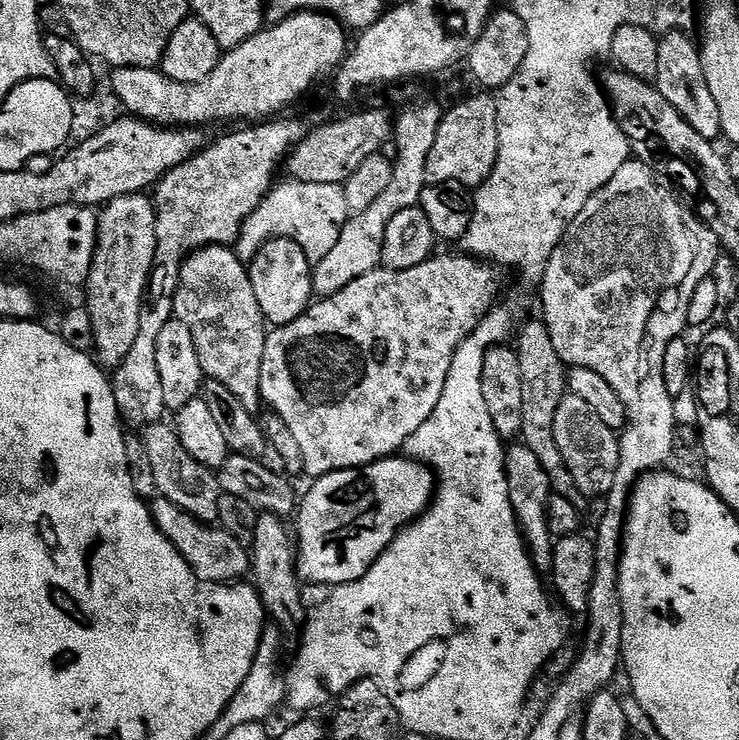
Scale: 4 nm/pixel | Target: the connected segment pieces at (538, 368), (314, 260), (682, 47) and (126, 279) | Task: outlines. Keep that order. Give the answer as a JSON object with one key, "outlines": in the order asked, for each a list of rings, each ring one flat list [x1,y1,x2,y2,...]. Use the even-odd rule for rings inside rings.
{"outlines":[[[536,318,521,332,519,329,514,347,522,362,522,443,538,454,538,462,542,462,542,470,546,470,555,495,570,498,576,508,583,509,586,503,584,492,578,490,570,470,566,470,566,462,562,462,562,453,558,451,558,441,554,439,554,414,558,410,558,402,562,402,568,392,566,366,562,358,558,358,558,350,554,350,550,330,544,325,543,319]],[[289,179,287,183,277,183,254,210,254,214,245,218,244,225,240,227,240,236,234,245,234,251,241,260,250,262,266,241,273,236,282,236,298,242,298,246,306,250,306,258,315,266,322,262,322,258,326,258,326,254,330,254,334,242,338,242,341,225,338,220,336,224,337,185,293,179]],[[684,30,666,32,659,37,658,46,658,74,654,81,656,89,702,134,702,138,713,142,719,141,722,136,722,117,718,114,718,102,714,102,714,94,710,94,710,86,706,82,706,70,702,70,700,46,695,39,688,37]],[[135,192,122,198,114,198,110,203,103,205,98,219,100,225,96,235,96,253,86,285,86,307,90,320,94,322,95,355,105,369,114,370,124,361,126,354,130,354,130,349,138,338,140,315,144,313,152,269,156,266,156,206,147,195]]]}

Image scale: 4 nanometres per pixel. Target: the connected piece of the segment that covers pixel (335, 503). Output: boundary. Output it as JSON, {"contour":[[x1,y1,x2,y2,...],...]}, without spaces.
{"contour":[[411,458,375,460,373,464,363,464,360,468,331,472,313,479,311,483,312,489,305,496,303,493,298,504,300,536,298,532,296,570,301,581,325,586,349,584,362,578,362,574,366,574,366,570,370,570,370,566,374,566,376,559,387,550,390,542,394,542,396,533,425,512,438,487,432,469]]}

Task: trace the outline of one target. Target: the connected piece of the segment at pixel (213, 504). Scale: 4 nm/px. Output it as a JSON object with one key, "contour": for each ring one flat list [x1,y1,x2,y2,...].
{"contour":[[168,422,149,424,143,429,142,439,146,446,146,455,149,456,154,470,157,493,170,498,170,502,182,506,191,516,199,520,219,521,218,502,222,491,217,473,202,466,202,462,197,462,192,455,186,454,186,446,182,446,175,427]]}

